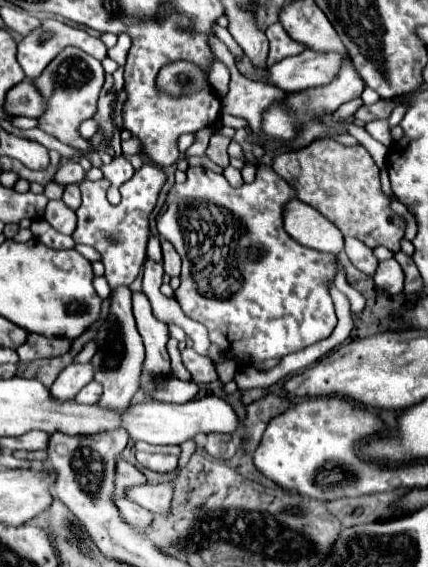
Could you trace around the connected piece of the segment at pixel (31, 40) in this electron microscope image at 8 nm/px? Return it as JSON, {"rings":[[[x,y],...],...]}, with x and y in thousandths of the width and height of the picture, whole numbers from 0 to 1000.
{"rings":[[[107,34],[107,37],[98,37],[93,51],[79,51],[65,65],[56,65],[56,72],[42,76],[42,111],[56,122],[65,139],[84,139],[98,132],[98,125],[112,118],[112,111],[159,79],[187,83],[192,90],[210,93],[215,101],[224,101],[234,108],[248,101],[248,79],[229,65],[206,62],[196,51],[168,51],[168,48],[159,48],[131,34]]]}

